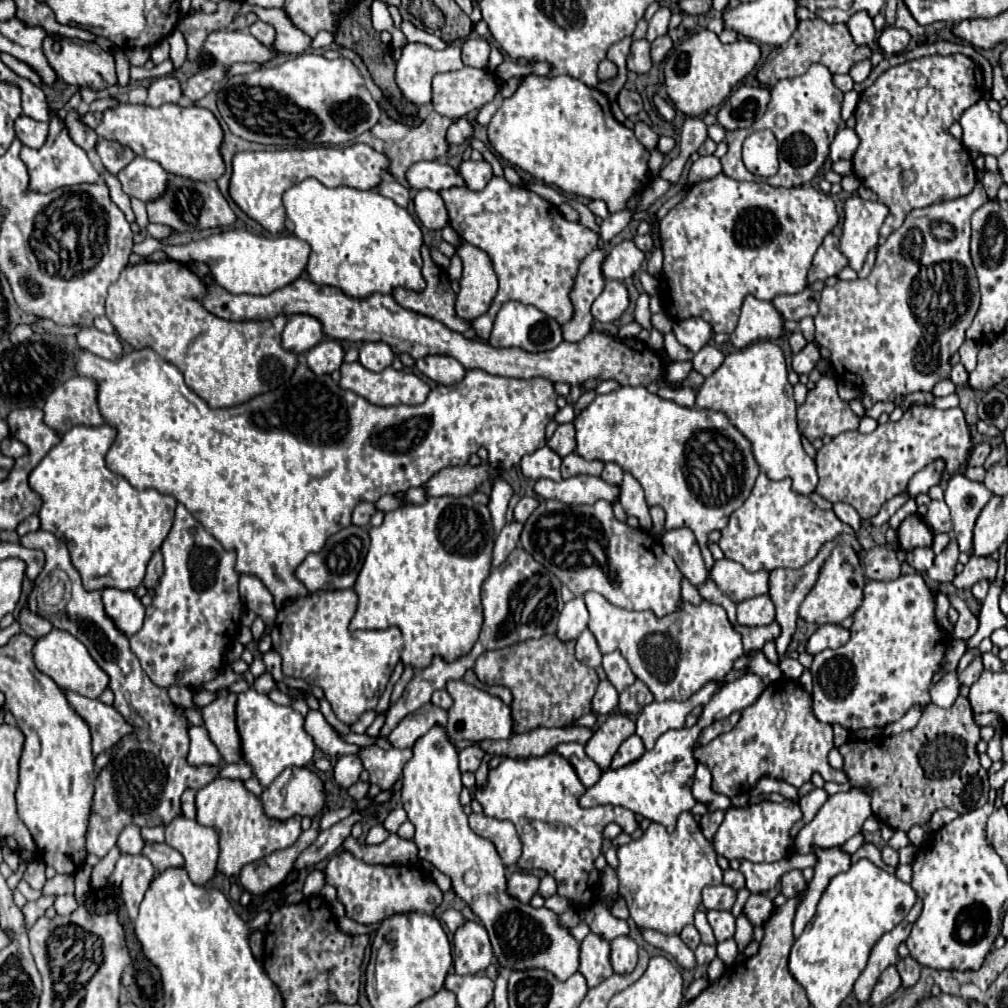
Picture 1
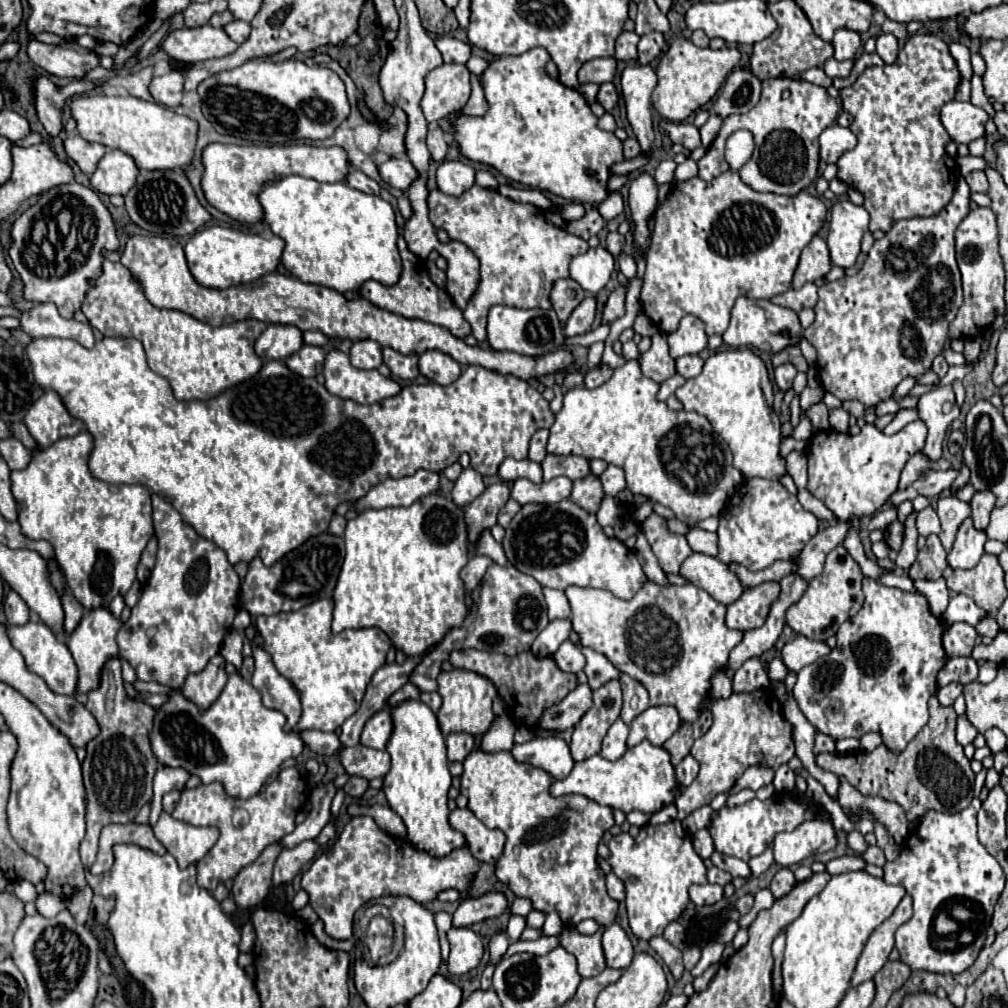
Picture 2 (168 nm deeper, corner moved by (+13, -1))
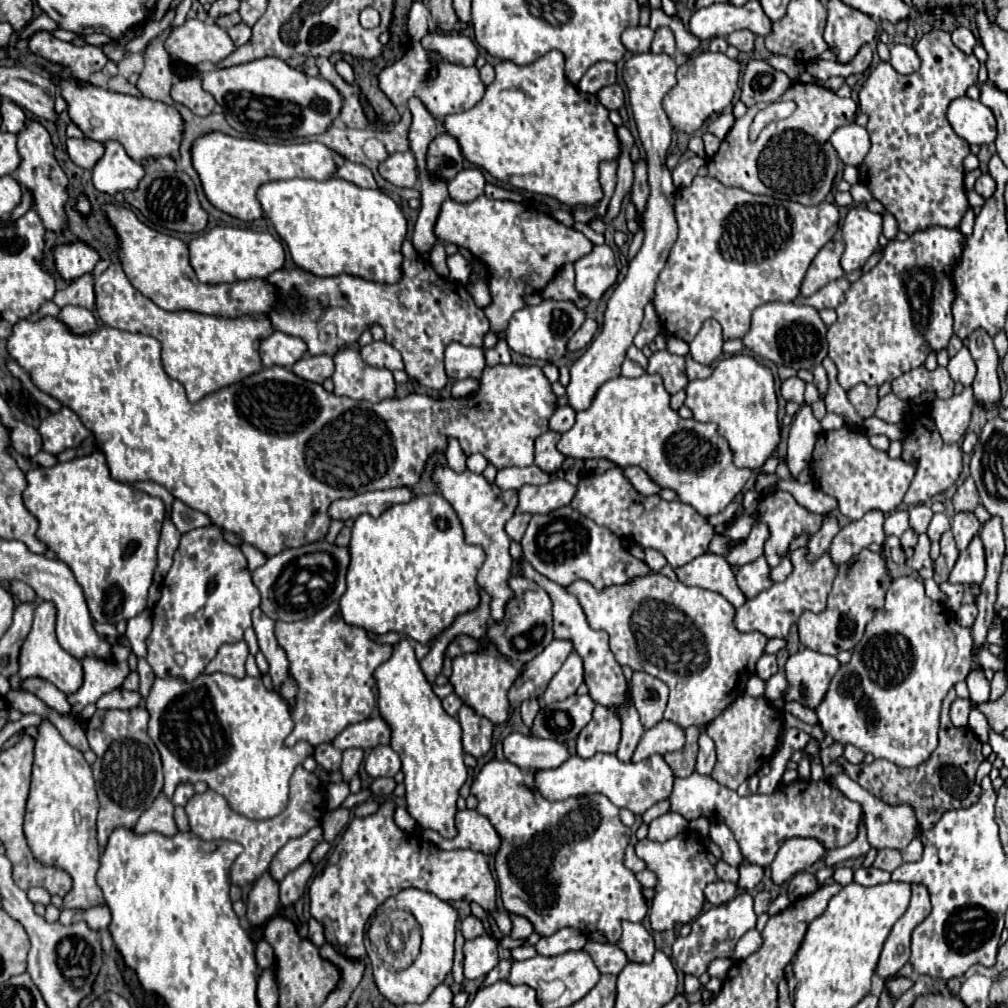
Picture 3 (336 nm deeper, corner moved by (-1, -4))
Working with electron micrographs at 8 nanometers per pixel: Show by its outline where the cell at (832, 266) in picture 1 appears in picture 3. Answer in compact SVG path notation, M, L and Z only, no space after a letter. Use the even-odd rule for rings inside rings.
M830 240L816 254L816 258L812 260L812 264L810 264L810 268L808 268L806 276L804 276L802 290L800 290L802 296L810 296L816 290L820 290L822 286L826 286L828 282L834 282L834 280L844 276L844 270L840 266L842 252L844 252L844 244Z

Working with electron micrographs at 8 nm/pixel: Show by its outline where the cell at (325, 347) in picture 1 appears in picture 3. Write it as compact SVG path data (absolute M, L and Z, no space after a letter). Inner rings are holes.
M306 354L304 358L300 358L294 366L292 366L292 372L304 380L310 380L310 382L318 382L322 384L326 378L332 376L334 372L334 360L330 356L310 356Z

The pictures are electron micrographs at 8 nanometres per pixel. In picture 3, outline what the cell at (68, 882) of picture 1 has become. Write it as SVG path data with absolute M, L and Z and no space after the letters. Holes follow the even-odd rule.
M30 888L28 890L28 900L30 902L42 902L44 906L48 906L50 904L50 894L44 890L44 888Z

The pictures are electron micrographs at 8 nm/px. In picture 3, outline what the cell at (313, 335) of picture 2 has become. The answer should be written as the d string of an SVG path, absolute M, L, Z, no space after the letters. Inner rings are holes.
M404 240L402 254L404 276L396 284L376 284L348 274L318 278L300 268L276 270L268 276L278 288L278 302L270 314L272 326L302 338L312 356L334 356L344 346L356 344L364 328L380 324L386 332L386 342L402 354L410 380L434 390L444 388L448 380L443 361L446 346L452 342L482 346L488 334L488 318L474 304L466 286L438 276L430 260L420 256L410 240Z

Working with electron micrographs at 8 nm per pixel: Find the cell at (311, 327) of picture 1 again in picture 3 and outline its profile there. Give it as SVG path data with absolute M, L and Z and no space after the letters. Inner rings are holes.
M274 332L260 344L260 356L266 368L274 364L288 368L296 364L296 360L300 360L306 350L308 346L304 344L304 340L296 336L288 336L284 332Z

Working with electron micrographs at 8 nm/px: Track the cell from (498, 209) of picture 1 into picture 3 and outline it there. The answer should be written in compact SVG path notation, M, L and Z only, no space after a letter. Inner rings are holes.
M484 194L468 204L448 198L442 204L434 232L438 240L464 246L486 264L492 300L484 308L484 314L490 320L490 332L494 334L502 334L512 314L526 306L524 300L542 292L564 264L574 264L594 248L582 232L556 222L550 214L532 204L494 200Z

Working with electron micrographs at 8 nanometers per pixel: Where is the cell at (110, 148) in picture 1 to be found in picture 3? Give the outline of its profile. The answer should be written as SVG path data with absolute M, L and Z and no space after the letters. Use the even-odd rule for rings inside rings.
M68 138L66 146L68 146L68 154L70 154L72 162L86 170L92 170L96 166L96 160L100 160L100 156L104 156L104 144L90 140L90 138L82 138L82 140Z

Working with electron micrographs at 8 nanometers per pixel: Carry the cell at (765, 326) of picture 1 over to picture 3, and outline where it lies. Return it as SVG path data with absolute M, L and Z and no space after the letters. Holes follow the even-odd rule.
M768 302L752 312L750 332L744 336L744 346L760 358L772 360L778 366L790 366L794 370L814 370L828 354L826 326L812 306L796 306L792 302Z

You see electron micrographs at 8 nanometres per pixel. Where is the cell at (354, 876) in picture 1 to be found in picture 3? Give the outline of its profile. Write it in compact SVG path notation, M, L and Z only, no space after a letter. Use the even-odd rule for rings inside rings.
M382 802L380 810L372 816L366 818L354 818L348 828L344 830L340 842L336 844L334 852L328 858L326 868L312 880L310 884L310 914L324 926L326 940L342 954L348 958L364 960L366 958L366 948L364 948L364 926L372 912L390 896L396 896L404 888L418 888L424 892L432 892L444 902L452 900L466 900L466 902L476 902L480 904L492 918L496 920L500 932L504 936L510 936L512 922L508 914L500 914L496 908L496 882L492 878L488 860L482 852L472 852L472 850L440 850L432 842L422 840L416 836L410 840L408 834L404 834L396 824L394 824L394 804L392 802Z

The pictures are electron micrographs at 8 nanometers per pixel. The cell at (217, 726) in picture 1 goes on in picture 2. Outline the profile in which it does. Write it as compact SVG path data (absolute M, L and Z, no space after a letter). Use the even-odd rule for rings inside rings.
M218 653L208 661L208 665L200 673L192 673L186 677L182 693L200 709L210 707L218 699L218 693L224 689L228 681L224 663L224 657Z

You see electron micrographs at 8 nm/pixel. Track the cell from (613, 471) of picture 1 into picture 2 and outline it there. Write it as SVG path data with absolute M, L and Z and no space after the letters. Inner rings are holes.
M608 465L608 469L600 475L600 481L604 485L606 495L610 495L610 497L616 497L620 491L626 489L624 471L622 471L622 467L616 467L616 465Z

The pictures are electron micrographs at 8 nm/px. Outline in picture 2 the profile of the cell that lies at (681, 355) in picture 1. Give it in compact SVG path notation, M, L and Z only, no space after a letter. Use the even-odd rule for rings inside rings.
M656 333L652 337L652 347L640 355L638 359L640 369L646 377L654 379L656 383L664 383L668 377L676 373L674 369L674 359L668 353L668 343L666 343L666 333Z

